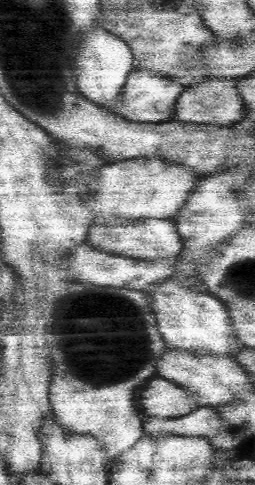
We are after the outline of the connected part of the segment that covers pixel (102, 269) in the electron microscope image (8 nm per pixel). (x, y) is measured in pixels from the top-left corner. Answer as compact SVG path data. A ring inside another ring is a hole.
M87 243L78 246L78 250L66 262L72 268L72 272L78 276L80 282L92 282L92 284L98 284L98 286L118 286L118 288L143 291L148 284L170 278L174 268L176 268L176 262L179 260L179 255L141 259L124 255L113 255L104 251L94 250L94 248L84 248L84 246L87 246Z

